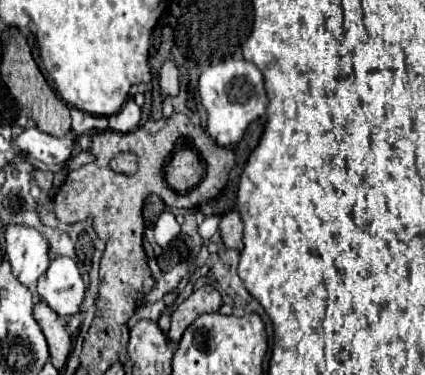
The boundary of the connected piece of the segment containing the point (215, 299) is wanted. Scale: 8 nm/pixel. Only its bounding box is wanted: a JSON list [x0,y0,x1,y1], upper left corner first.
[168,286,222,344]

